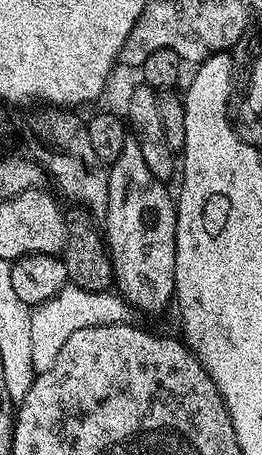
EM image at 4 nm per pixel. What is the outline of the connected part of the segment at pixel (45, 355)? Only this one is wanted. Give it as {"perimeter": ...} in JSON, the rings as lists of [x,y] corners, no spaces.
{"perimeter":[[[74,283],[65,284],[54,298],[35,305],[31,309],[30,343],[32,343],[34,370],[42,373],[54,366],[62,345],[70,334],[77,330],[86,330],[86,326],[102,326],[103,324],[136,324],[138,313],[132,305],[123,300],[115,291],[95,292],[80,288]]]}

